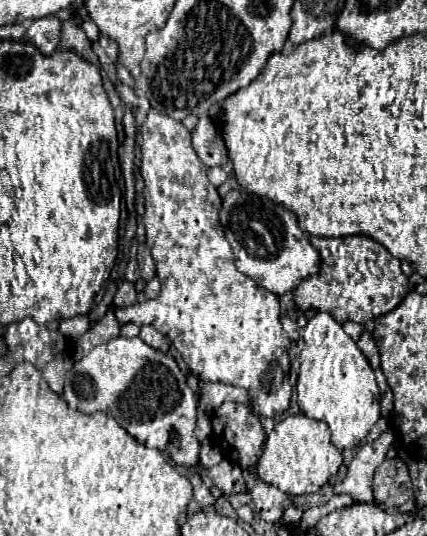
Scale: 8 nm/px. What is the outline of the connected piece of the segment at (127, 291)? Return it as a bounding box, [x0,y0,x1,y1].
[114,280,136,308]

